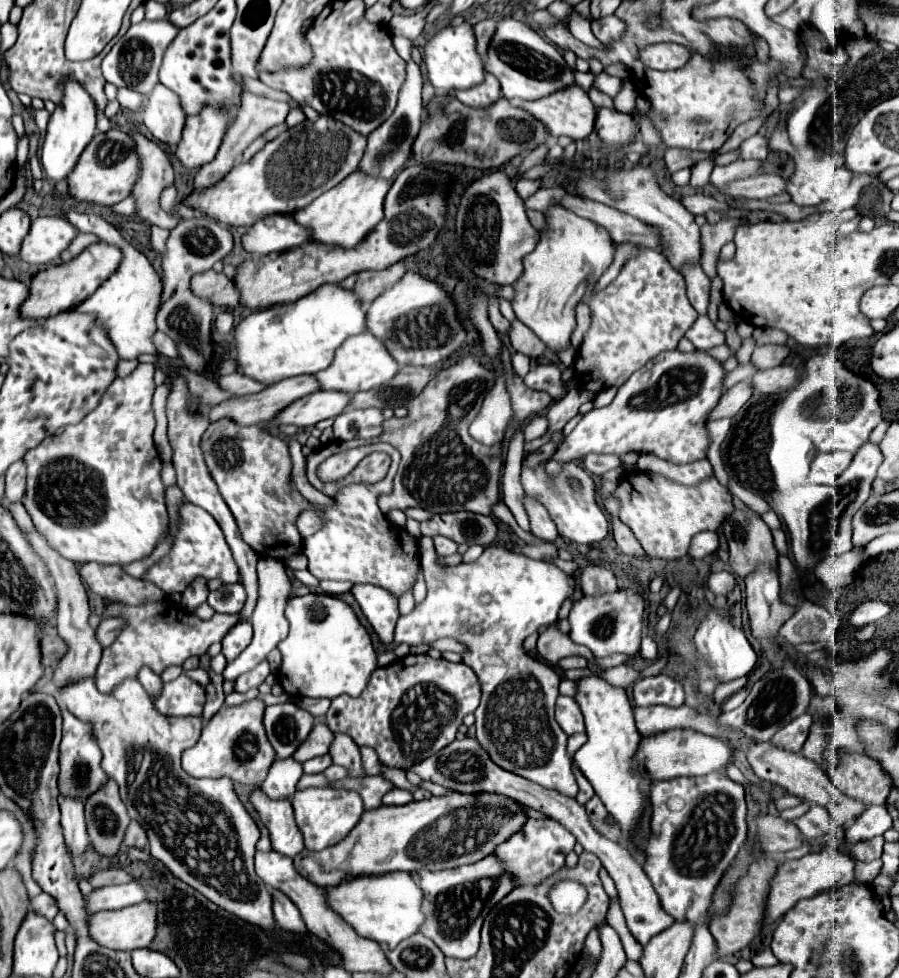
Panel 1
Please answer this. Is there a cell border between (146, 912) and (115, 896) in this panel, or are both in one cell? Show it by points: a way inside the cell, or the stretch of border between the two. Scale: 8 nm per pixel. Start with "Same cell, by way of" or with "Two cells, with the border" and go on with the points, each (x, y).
Two cells, with the border (91, 915), (102, 910), (119, 910), (149, 901)

